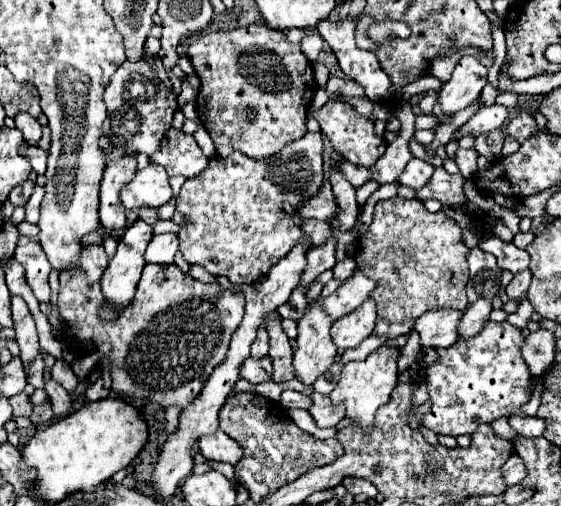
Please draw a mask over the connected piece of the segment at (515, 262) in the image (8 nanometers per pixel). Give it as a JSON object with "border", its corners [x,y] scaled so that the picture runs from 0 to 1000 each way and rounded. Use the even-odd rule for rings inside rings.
{"border":[[[865,460],[854,488],[868,500],[879,500],[886,508],[886,524],[914,543],[943,528],[943,500],[936,492],[922,492],[914,480],[897,480],[879,460]]]}

